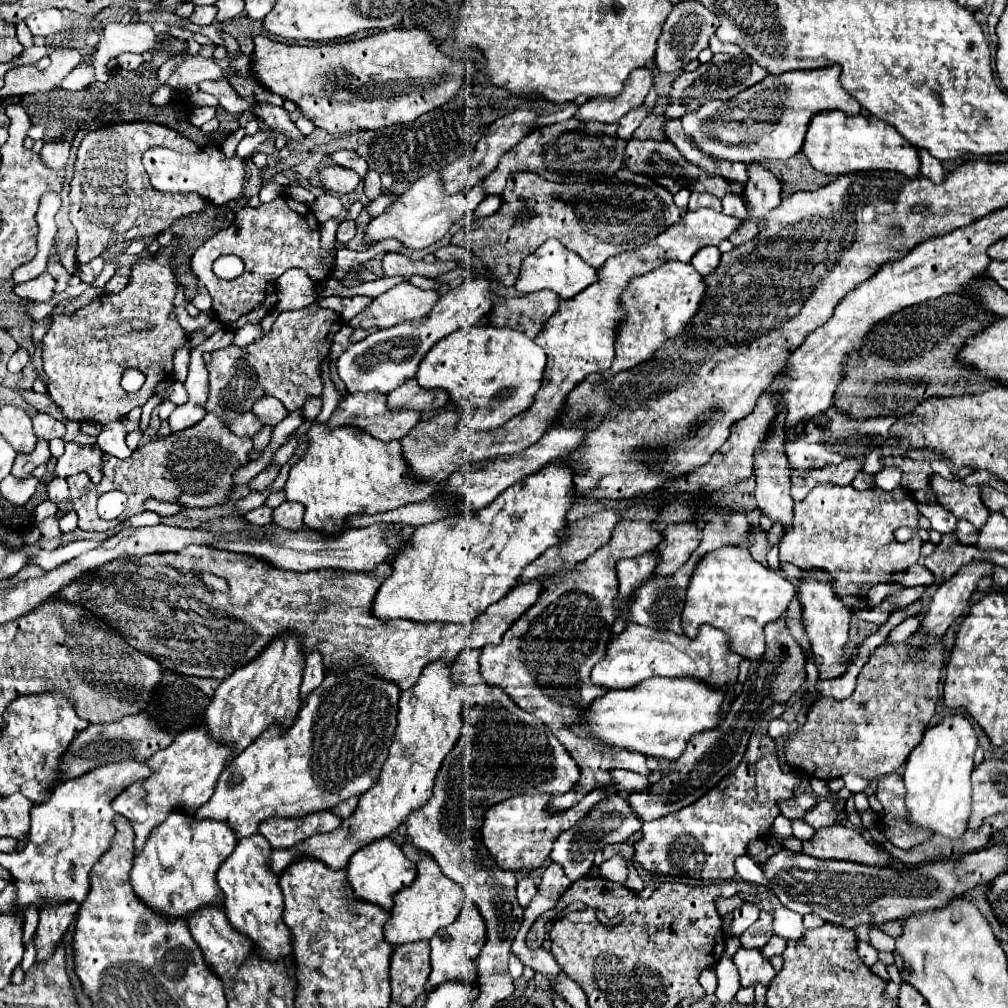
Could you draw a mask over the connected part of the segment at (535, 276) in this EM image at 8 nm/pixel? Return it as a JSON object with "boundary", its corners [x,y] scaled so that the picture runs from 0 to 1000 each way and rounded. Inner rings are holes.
{"boundary":[[[544,237],[526,255],[522,255],[522,259],[518,261],[516,275],[514,275],[510,285],[518,293],[538,289],[538,287],[546,287],[546,289],[554,291],[558,297],[565,297],[571,291],[575,291],[577,287],[581,287],[583,283],[587,283],[589,279],[591,279],[591,267],[589,265],[581,263],[571,251],[563,249],[556,239]]]}

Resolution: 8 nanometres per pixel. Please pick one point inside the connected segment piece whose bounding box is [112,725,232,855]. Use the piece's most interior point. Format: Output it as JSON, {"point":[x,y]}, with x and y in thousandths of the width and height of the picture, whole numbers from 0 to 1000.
{"point":[182,770]}

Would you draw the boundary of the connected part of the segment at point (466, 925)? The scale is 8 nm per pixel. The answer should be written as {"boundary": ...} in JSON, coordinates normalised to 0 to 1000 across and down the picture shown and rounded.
{"boundary":[[[462,898],[458,906],[454,908],[454,914],[444,918],[440,926],[433,926],[427,932],[427,955],[429,955],[429,965],[425,969],[423,985],[431,983],[435,977],[442,973],[458,973],[462,977],[472,977],[472,949],[476,941],[482,936],[482,918],[480,912],[476,910],[476,904],[470,898]]]}

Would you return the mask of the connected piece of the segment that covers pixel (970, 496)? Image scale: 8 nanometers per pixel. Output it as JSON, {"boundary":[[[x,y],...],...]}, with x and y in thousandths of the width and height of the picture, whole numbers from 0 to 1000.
{"boundary":[[[925,471],[923,483],[931,493],[931,499],[946,509],[950,515],[962,517],[968,525],[974,525],[982,507],[972,495],[972,485],[968,481],[956,481],[954,477],[938,477],[931,471]]]}

